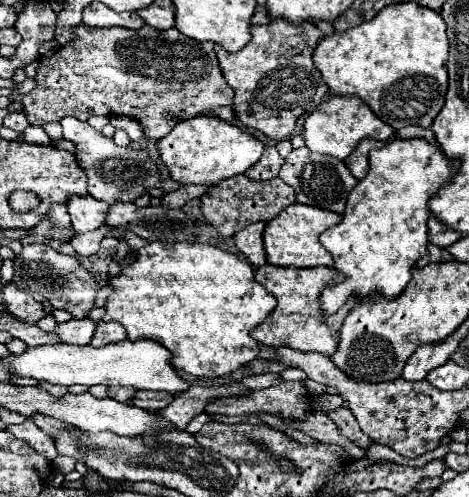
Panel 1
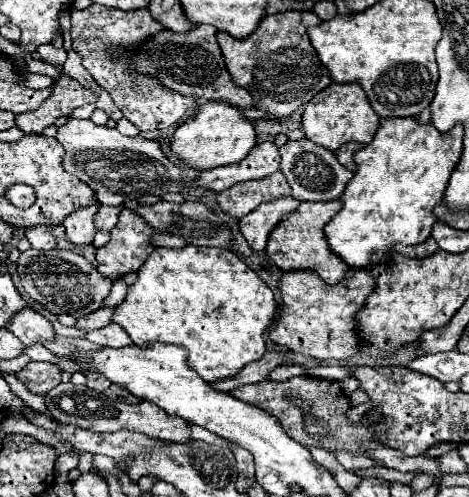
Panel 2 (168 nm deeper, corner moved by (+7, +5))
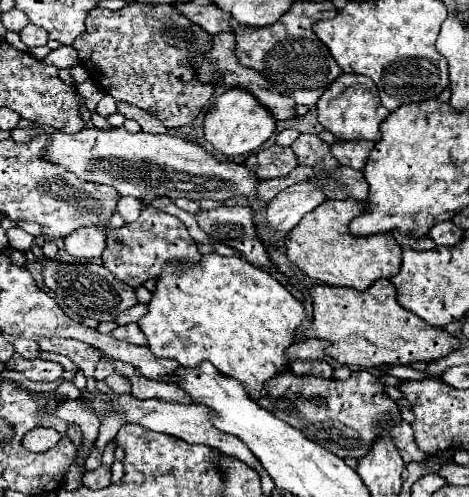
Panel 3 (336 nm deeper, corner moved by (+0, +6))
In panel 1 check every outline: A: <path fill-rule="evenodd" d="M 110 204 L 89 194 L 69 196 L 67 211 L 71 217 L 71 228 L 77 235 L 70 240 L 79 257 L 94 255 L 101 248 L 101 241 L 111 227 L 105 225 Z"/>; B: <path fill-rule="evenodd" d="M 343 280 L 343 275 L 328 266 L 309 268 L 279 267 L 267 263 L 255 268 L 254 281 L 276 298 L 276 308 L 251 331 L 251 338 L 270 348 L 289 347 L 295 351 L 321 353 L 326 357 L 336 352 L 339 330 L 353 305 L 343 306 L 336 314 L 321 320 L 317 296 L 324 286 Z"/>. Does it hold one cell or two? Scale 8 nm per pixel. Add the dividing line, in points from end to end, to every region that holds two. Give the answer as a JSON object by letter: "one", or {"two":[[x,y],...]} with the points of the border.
{"A":{"two":[[104,224],[91,231],[77,233]]},"B":"one"}

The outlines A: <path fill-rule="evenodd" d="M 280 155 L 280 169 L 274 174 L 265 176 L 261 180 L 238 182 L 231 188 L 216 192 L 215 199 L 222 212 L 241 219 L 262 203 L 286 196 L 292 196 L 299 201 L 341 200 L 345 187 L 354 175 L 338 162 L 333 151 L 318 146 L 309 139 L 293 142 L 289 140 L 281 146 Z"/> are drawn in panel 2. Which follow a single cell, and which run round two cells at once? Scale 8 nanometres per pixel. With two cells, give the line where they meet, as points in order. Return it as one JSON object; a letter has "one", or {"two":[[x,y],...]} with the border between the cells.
{"A":{"two":[[280,168],[291,190],[290,195]]}}

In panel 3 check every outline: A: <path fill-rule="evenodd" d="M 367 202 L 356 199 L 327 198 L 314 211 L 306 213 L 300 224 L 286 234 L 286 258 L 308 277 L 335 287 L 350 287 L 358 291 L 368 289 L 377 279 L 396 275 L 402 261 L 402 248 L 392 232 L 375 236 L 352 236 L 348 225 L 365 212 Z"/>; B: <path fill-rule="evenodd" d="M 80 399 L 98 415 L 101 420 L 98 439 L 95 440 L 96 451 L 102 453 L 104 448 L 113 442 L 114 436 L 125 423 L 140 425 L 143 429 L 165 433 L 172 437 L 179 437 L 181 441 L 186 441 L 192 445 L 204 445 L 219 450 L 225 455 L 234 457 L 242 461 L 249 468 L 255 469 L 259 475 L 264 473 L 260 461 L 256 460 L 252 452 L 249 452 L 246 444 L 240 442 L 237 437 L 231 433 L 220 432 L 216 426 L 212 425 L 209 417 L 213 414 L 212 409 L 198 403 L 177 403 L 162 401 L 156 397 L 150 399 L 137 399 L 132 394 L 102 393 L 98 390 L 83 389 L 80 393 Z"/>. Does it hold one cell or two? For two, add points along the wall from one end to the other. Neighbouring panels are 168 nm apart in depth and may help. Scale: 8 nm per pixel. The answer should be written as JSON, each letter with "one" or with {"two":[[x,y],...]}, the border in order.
{"A":"one","B":{"two":[[101,420],[105,416],[117,412],[123,416],[125,422]]}}

